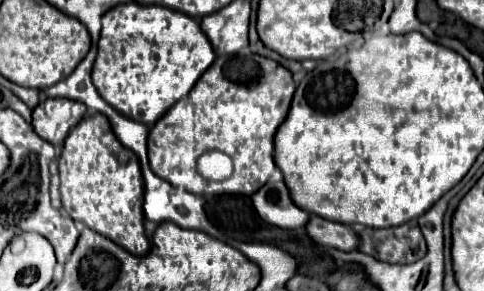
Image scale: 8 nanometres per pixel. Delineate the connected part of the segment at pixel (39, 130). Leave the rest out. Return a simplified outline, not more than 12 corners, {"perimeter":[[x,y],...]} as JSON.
{"perimeter":[[47,99],[33,109],[35,133],[63,145],[87,107]]}

